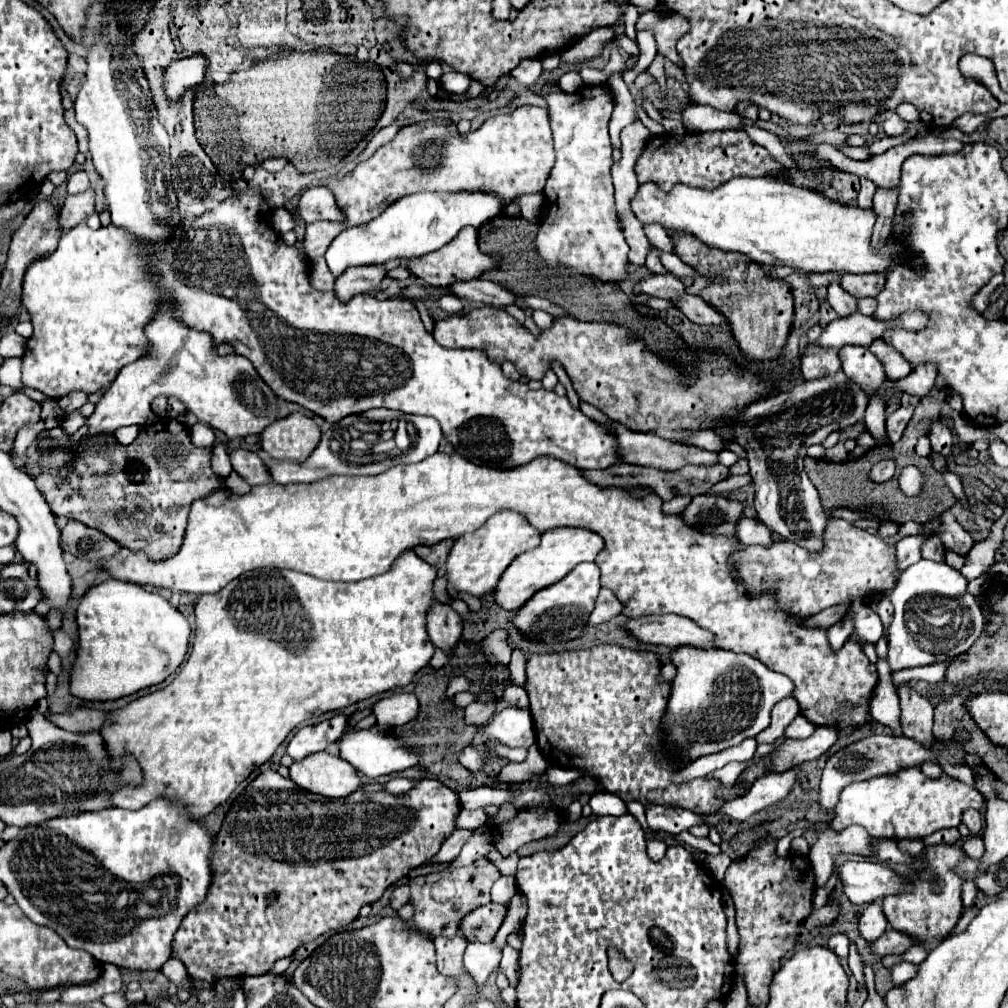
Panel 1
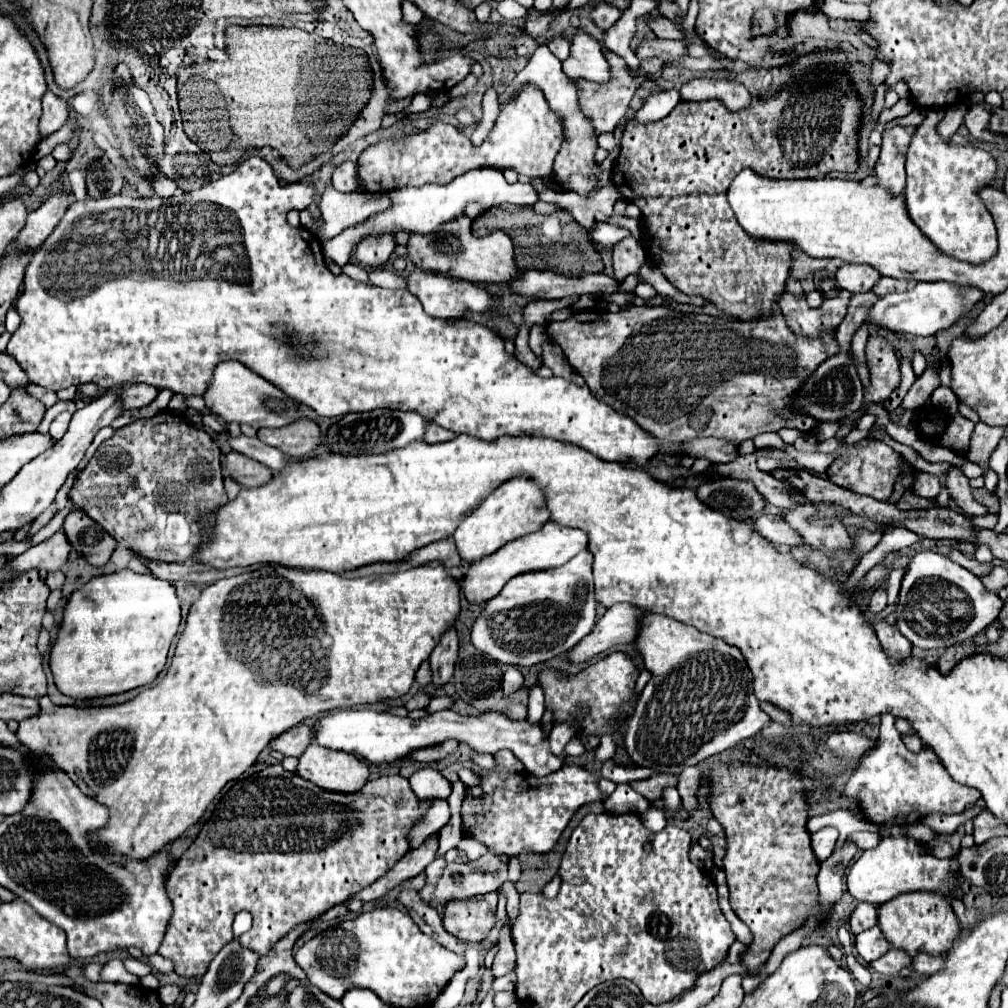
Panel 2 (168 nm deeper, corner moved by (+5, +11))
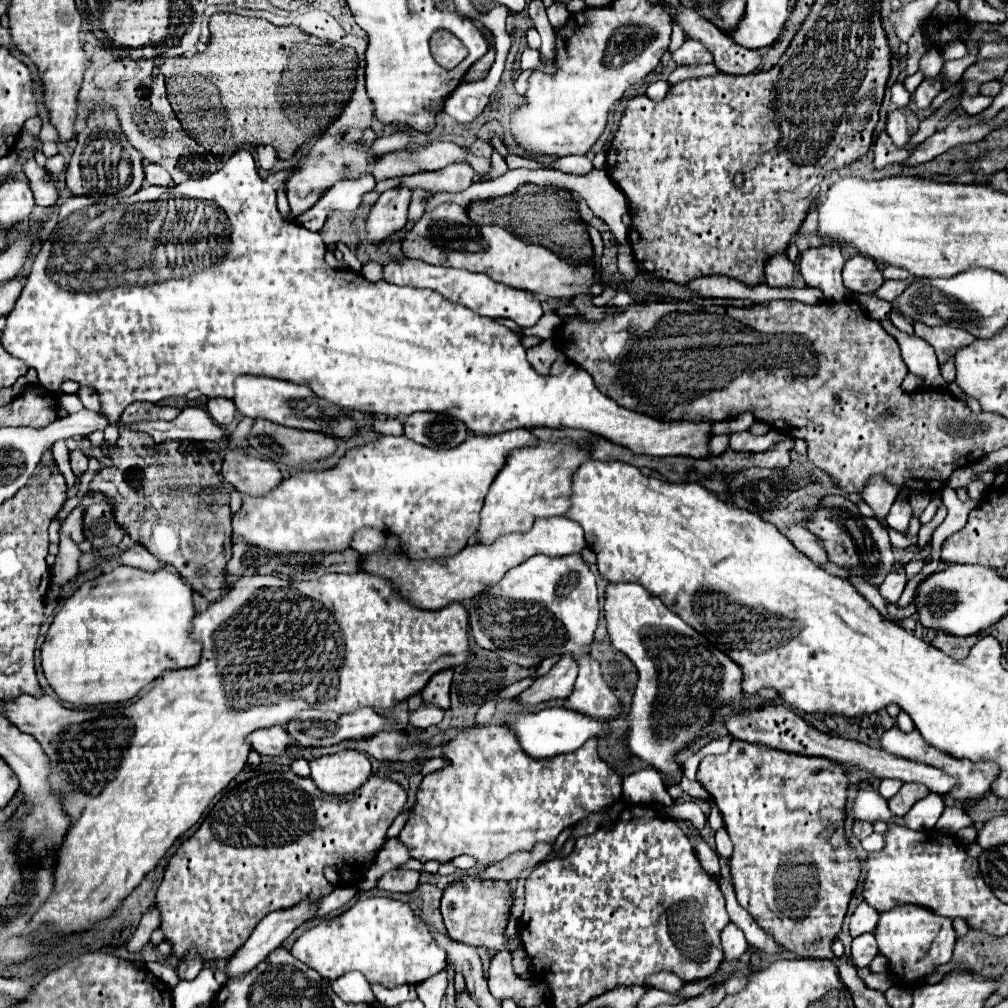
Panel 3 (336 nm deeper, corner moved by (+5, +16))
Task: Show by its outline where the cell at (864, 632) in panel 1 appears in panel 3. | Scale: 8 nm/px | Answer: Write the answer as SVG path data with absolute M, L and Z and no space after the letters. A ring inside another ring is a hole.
M895 568L887 578L885 582L879 586L879 592L881 596L887 600L887 602L897 602L903 588L907 584L907 574L905 574L905 568Z

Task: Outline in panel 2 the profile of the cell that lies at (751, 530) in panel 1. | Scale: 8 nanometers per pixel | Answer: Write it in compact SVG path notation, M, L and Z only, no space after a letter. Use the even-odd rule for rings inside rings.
M761 515L753 521L753 529L765 537L767 541L771 541L773 545L785 545L785 547L797 547L801 545L801 537L797 537L797 533L793 533L793 529L789 529L789 525L785 525L785 521L781 521L779 515Z

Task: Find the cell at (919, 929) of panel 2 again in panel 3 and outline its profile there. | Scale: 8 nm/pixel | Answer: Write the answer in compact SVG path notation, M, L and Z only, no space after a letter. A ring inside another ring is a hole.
M911 904L897 906L881 914L879 924L875 928L875 938L879 944L879 954L889 960L893 976L901 978L897 980L901 988L913 988L917 984L917 978L931 976L939 964L949 962L953 946L957 942L949 918L925 912L925 908L913 908Z

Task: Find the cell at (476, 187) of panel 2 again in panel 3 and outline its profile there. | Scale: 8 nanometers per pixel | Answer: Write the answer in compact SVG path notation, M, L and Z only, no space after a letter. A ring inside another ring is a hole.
M497 150L493 152L491 160L493 160L493 170L491 170L487 176L483 176L483 178L491 180L491 178L497 178L497 176L501 176L501 174L505 174L505 172L509 170L509 168L507 168L507 164L505 164L505 160L503 160L503 156L501 156Z

